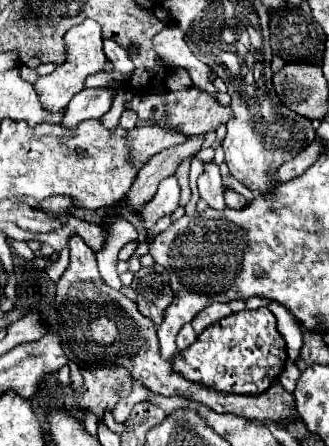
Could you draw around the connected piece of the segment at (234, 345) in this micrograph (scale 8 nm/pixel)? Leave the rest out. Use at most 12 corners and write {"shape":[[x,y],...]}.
{"shape":[[268,308],[206,328],[174,372],[224,394],[262,394],[286,344]]}

